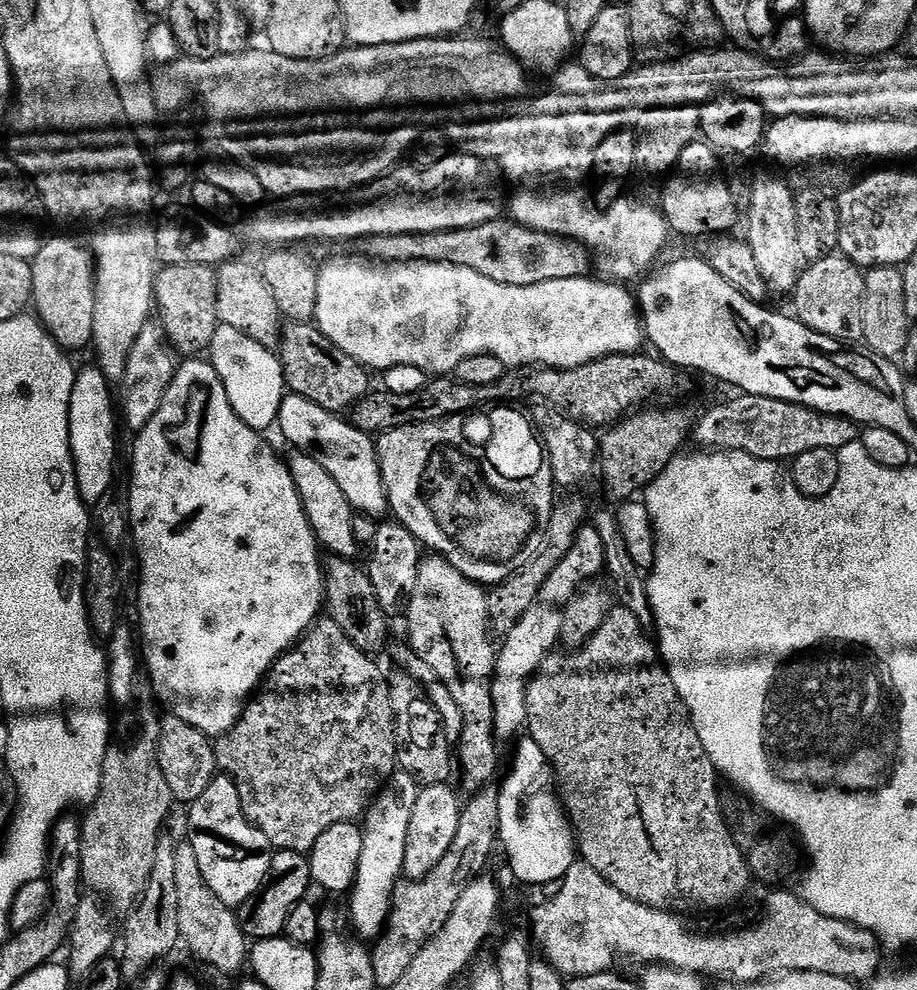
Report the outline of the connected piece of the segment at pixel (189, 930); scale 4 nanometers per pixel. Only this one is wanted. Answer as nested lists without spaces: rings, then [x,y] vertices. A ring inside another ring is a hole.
[[[187,840],[179,841],[175,850],[175,879],[178,891],[178,917],[180,921],[179,934],[181,943],[192,952],[193,956],[214,968],[222,974],[236,974],[248,960],[250,944],[245,933],[241,930],[237,913],[226,906],[224,902],[208,886],[202,878],[198,867],[197,854],[194,846]]]

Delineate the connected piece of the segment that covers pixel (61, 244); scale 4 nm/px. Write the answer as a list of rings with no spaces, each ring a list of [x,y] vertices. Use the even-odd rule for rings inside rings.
[[[68,236],[45,239],[32,266],[32,304],[35,315],[58,347],[69,354],[87,349],[94,330],[94,290],[96,261],[87,247]]]

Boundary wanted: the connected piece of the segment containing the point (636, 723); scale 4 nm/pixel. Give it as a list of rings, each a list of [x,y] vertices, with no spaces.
[[[616,606],[610,615],[606,618],[606,622],[602,622],[600,629],[594,634],[594,638],[590,638],[583,648],[575,649],[568,656],[553,655],[547,659],[541,666],[540,671],[533,676],[528,684],[528,721],[526,732],[534,742],[538,742],[538,746],[542,746],[542,754],[546,754],[548,763],[551,764],[553,773],[556,777],[558,785],[558,795],[561,805],[566,813],[567,819],[570,821],[572,830],[576,834],[576,843],[578,845],[578,856],[581,861],[590,866],[594,866],[594,870],[598,870],[598,874],[602,874],[602,878],[606,878],[606,882],[610,882],[618,890],[622,890],[622,894],[626,894],[626,898],[634,898],[638,902],[642,902],[651,908],[662,908],[665,910],[680,910],[676,908],[728,908],[731,904],[736,904],[748,892],[748,887],[754,884],[754,877],[748,868],[748,860],[744,857],[744,852],[736,845],[736,840],[732,836],[732,830],[728,826],[727,820],[724,819],[724,811],[720,805],[722,795],[721,789],[716,789],[716,780],[718,781],[718,773],[711,758],[706,754],[706,750],[702,746],[702,742],[698,738],[698,734],[692,728],[690,723],[690,713],[684,706],[684,700],[678,694],[678,690],[674,686],[674,682],[670,678],[668,669],[663,663],[658,662],[658,648],[654,643],[653,637],[640,625],[638,618],[634,618],[634,614],[630,614],[630,610]]]

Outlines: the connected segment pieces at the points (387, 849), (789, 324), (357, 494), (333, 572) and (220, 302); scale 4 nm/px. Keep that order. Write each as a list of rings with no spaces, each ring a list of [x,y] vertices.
[[[397,770],[377,792],[375,800],[363,817],[362,858],[358,862],[356,884],[347,897],[348,912],[352,915],[357,937],[379,937],[388,922],[388,914],[392,911],[392,892],[400,883],[404,870],[406,830],[410,830],[410,814],[414,810],[414,802],[418,802],[419,793],[416,779],[406,771]]]
[[[702,258],[676,260],[665,268],[659,268],[643,277],[639,285],[638,307],[647,343],[653,344],[657,348],[655,351],[669,364],[675,364],[681,370],[717,376],[750,396],[789,400],[816,412],[825,412],[827,416],[842,416],[860,426],[893,427],[892,412],[888,409],[892,404],[894,364],[891,359],[864,350],[845,350],[841,341],[810,330],[795,315],[771,312],[764,308],[768,306],[763,303],[734,290],[734,286],[730,286],[730,282],[726,282],[726,278],[722,278],[722,274],[715,272]]]
[[[293,394],[285,395],[280,403],[278,429],[293,445],[297,452],[304,452],[314,462],[322,462],[330,478],[338,482],[342,494],[357,513],[380,516],[389,511],[388,491],[384,489],[384,479],[380,473],[380,463],[376,457],[376,440],[366,432],[355,427],[347,419],[330,413],[322,406]]]
[[[333,555],[323,561],[326,616],[340,627],[342,634],[346,634],[346,638],[350,638],[354,646],[358,646],[358,650],[376,654],[388,640],[390,617],[379,605],[378,594],[375,593],[367,571],[358,565],[356,560]]]
[[[229,262],[216,268],[216,287],[214,301],[217,304],[217,319],[220,324],[234,326],[234,330],[246,334],[246,338],[254,338],[258,346],[276,350],[281,344],[282,317],[278,310],[278,302],[274,302],[274,294],[270,294],[270,286],[266,286],[266,278],[259,267],[252,264]]]

